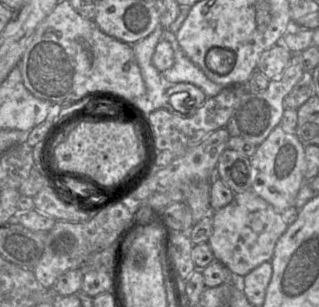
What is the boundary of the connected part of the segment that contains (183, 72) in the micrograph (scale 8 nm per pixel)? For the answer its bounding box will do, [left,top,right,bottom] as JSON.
[161,29,223,98]

